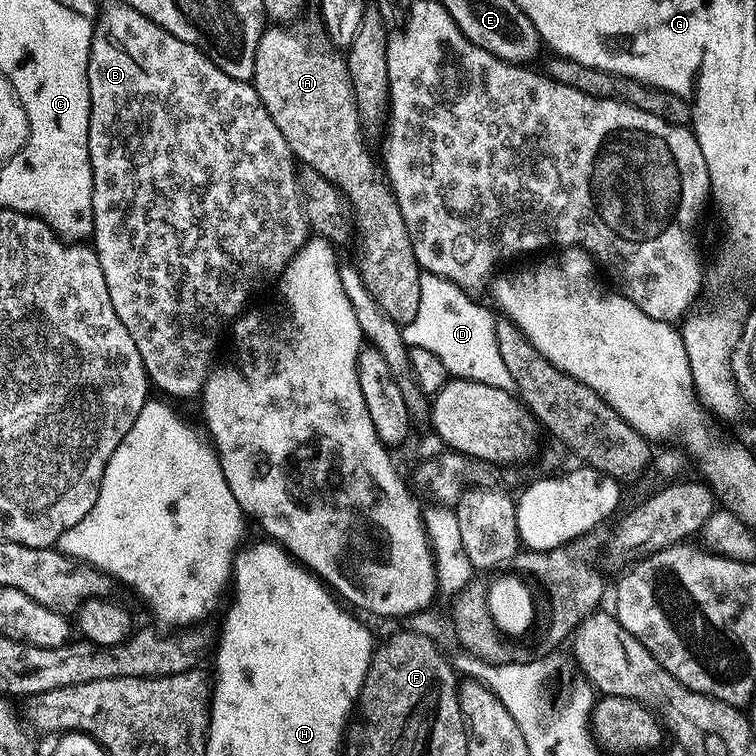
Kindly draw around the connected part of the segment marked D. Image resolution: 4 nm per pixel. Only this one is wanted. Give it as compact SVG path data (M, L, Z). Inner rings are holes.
M421 271L418 314L403 325L404 340L409 349L422 347L439 356L453 377L511 389L510 370L506 370L506 362L502 362L498 351L497 317L472 299L476 298L446 276Z

